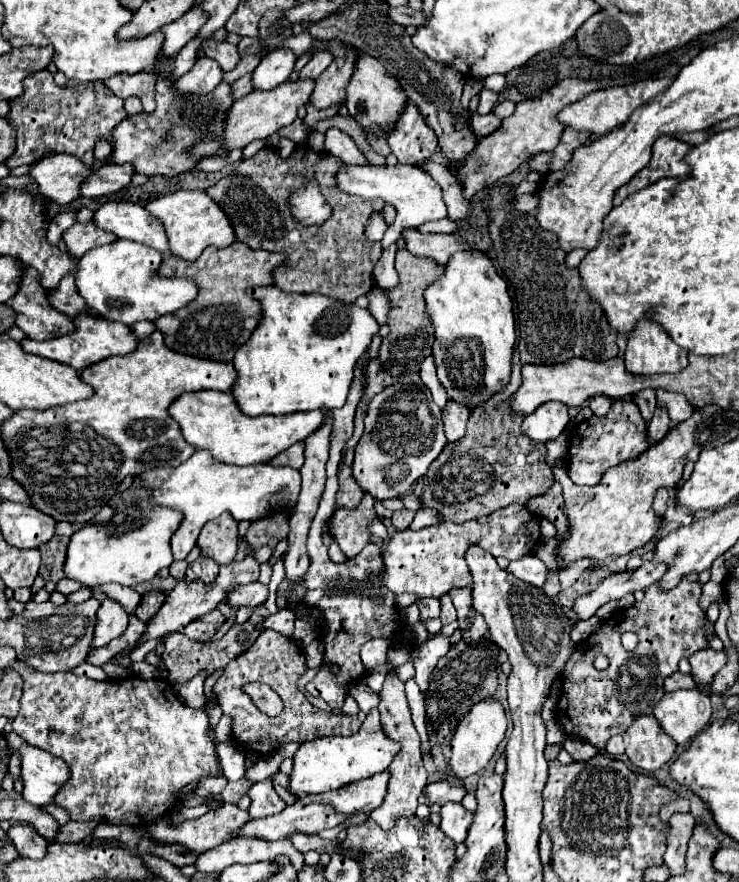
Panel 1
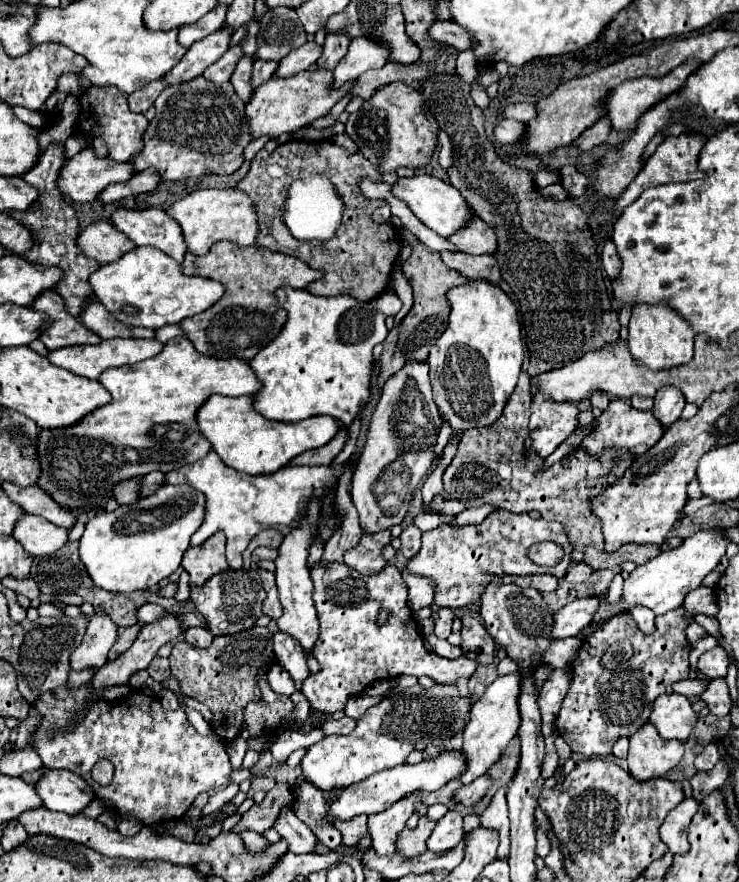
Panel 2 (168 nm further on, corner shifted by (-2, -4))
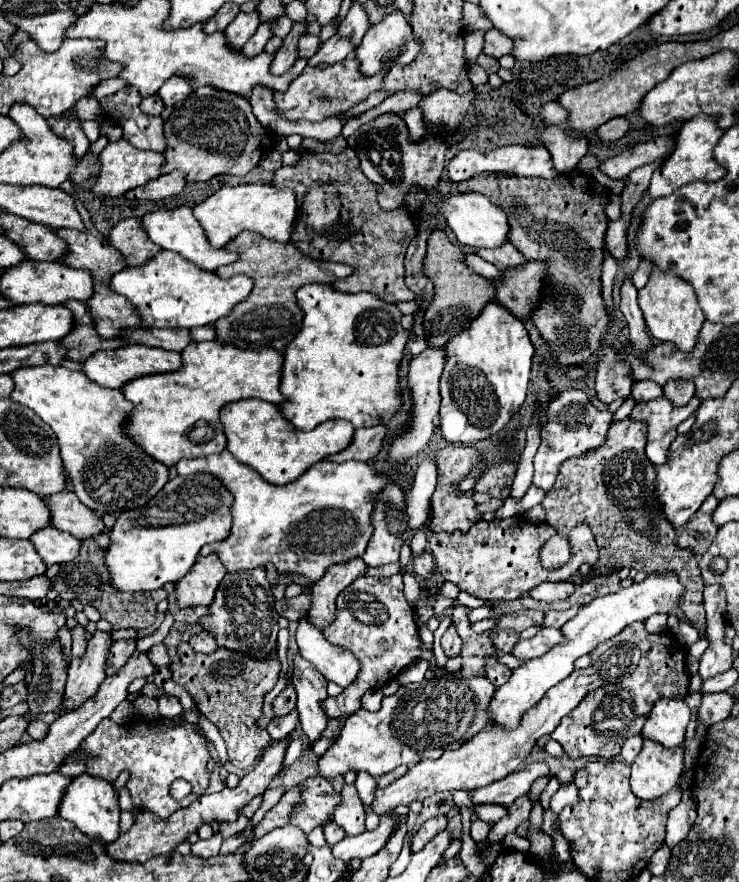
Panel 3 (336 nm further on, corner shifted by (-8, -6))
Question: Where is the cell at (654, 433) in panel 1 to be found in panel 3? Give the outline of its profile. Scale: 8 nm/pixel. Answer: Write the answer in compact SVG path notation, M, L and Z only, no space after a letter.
M669 380L663 386L663 392L675 406L683 406L693 398L695 384L693 384L693 380Z

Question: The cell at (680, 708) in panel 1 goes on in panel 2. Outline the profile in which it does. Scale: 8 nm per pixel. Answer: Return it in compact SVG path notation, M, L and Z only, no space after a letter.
M661 694L653 702L649 722L659 730L661 738L675 738L687 742L699 722L699 714L691 708L691 702L683 694Z

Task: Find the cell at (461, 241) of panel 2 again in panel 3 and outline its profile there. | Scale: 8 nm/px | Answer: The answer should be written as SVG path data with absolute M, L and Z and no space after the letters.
M509 242L503 244L503 248L493 248L493 250L485 250L483 248L483 250L477 250L477 254L483 260L491 262L493 266L497 266L499 270L511 270L511 268L519 268L519 266L527 264L527 258L523 258L523 254L515 246L511 246Z

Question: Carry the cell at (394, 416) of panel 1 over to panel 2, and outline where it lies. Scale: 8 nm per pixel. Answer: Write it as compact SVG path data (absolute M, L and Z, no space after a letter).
M407 362L383 386L381 400L371 418L365 448L361 452L361 458L351 478L351 500L359 512L359 522L365 532L373 534L377 530L391 528L403 522L403 516L407 514L407 506L409 506L409 500L413 498L415 488L429 472L433 462L437 460L437 456L433 454L433 448L437 444L439 430L441 430L441 414L437 404L433 402L433 390L429 384L429 366L427 362Z

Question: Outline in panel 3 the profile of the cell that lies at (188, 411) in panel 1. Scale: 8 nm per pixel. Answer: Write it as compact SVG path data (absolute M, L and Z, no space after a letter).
M249 398L241 402L231 402L223 408L221 420L227 436L227 450L243 464L257 470L267 482L283 486L295 482L303 472L323 458L343 452L353 440L353 424L347 420L327 420L319 428L303 432L297 430L283 414L277 404Z

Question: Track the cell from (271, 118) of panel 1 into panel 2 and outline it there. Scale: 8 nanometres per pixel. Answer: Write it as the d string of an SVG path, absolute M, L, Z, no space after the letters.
M305 70L301 74L295 74L293 78L271 78L263 86L259 86L245 110L247 122L249 122L249 132L255 138L269 136L277 138L283 132L297 132L299 128L311 124L313 120L325 116L347 92L351 84L345 84L341 88L331 88L333 82L333 72L331 70Z

